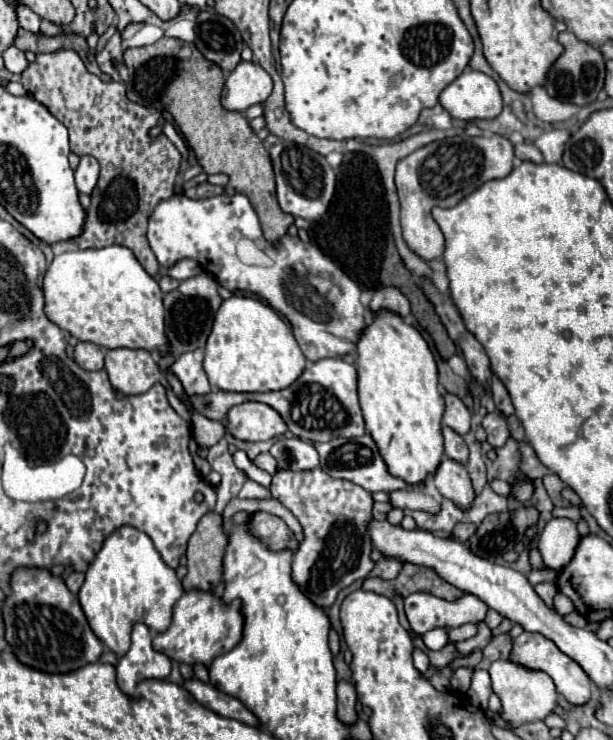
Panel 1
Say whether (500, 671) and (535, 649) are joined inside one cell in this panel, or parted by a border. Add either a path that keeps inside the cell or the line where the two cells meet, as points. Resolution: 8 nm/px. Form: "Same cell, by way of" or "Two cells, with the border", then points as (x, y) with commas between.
Two cells, with the border (510, 658), (527, 668), (546, 672), (553, 679), (555, 688), (561, 698)

